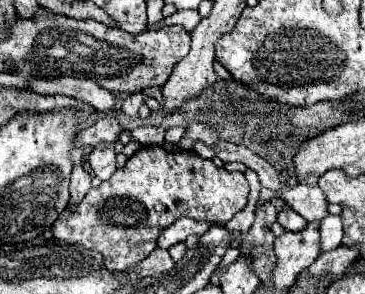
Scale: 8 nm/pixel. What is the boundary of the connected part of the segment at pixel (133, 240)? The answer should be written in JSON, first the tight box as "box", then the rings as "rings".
{"box":[53,147,249,271],"rings":[[[141,147],[133,157],[127,159],[127,165],[117,169],[111,179],[103,181],[99,187],[91,189],[83,201],[77,205],[75,213],[65,211],[53,229],[55,239],[65,243],[79,243],[85,249],[99,251],[103,255],[103,263],[107,271],[123,271],[131,265],[143,261],[155,247],[161,231],[175,223],[181,217],[191,217],[197,221],[211,221],[225,225],[235,213],[239,213],[247,205],[249,183],[243,173],[227,171],[213,165],[211,159],[199,157],[195,151],[165,151],[163,147]]]}

